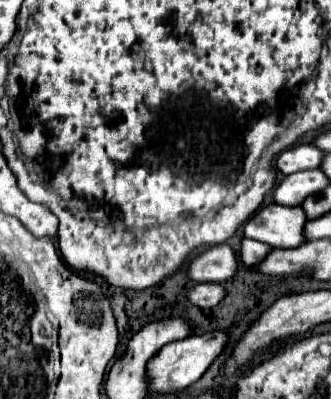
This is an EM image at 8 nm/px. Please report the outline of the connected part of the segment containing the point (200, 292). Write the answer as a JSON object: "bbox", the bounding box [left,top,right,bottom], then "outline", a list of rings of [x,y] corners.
{"bbox":[189,283,227,309],"outline":[[[199,283],[189,291],[189,301],[201,309],[211,309],[225,299],[227,291],[219,283]]]}

